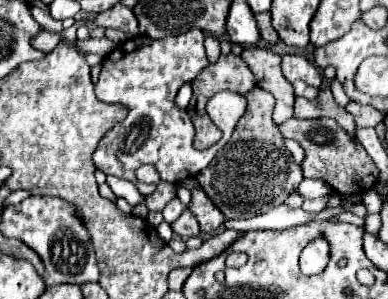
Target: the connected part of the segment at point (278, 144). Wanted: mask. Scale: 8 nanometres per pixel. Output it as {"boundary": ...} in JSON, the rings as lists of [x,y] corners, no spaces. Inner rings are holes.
{"boundary":[[[260,87],[250,89],[246,97],[246,113],[238,121],[230,141],[216,153],[214,161],[196,177],[204,193],[224,213],[226,219],[250,219],[262,215],[296,191],[302,177],[302,167],[284,147],[282,135],[272,121],[274,97]]]}

